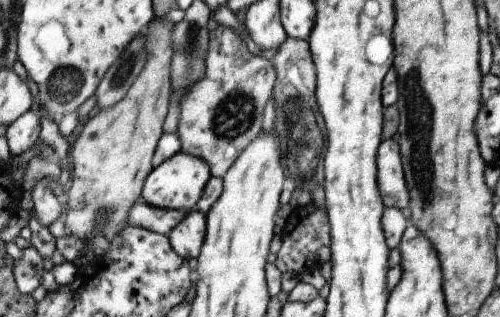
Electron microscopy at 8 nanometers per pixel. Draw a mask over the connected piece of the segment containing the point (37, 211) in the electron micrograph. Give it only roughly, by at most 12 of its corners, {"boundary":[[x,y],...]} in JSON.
{"boundary":[[47,178],[31,188],[31,212],[46,228],[59,217],[62,199],[53,195]]}

